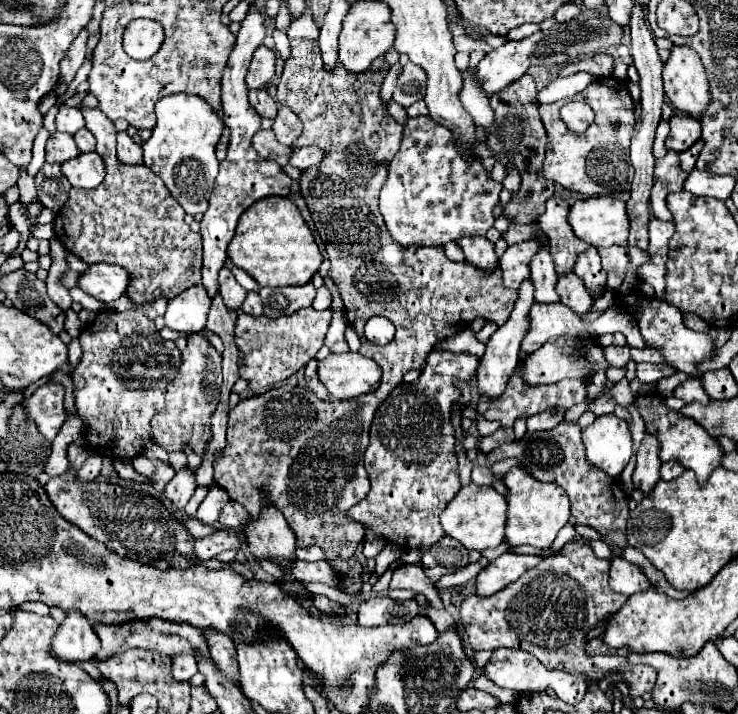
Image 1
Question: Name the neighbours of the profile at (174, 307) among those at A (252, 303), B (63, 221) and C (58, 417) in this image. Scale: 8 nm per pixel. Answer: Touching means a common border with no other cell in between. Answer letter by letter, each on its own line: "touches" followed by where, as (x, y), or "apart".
A: apart
B: touches (183, 290)
C: apart

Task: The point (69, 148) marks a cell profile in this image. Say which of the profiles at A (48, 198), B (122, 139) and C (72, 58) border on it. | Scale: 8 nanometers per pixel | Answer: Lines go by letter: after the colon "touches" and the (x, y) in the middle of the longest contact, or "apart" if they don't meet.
A: touches (53, 163)
B: apart
C: apart

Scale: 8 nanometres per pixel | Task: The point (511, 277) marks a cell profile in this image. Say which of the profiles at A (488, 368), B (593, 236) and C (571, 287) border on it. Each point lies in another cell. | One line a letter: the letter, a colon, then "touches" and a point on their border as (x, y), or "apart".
A: touches (522, 283)
B: apart
C: apart

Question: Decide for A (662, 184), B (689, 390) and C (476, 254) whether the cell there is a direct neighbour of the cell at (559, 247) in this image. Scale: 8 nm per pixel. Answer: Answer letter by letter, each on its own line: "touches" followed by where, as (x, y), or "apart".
A: apart
B: apart
C: apart

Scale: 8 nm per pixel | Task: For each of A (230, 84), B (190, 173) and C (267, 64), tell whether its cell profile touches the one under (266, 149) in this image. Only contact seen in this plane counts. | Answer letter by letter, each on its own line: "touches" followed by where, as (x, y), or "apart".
A: touches (261, 154)
B: apart
C: apart

